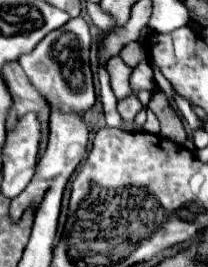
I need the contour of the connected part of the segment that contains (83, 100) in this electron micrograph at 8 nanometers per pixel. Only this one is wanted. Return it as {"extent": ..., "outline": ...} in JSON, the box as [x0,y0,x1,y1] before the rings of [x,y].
{"extent":[18,17,96,113],"outline":[[[72,17],[64,27],[48,33],[30,53],[22,55],[18,61],[26,71],[30,83],[46,97],[50,105],[56,105],[64,111],[84,113],[96,101],[94,87],[92,87],[92,73],[90,73],[90,29],[84,17]]]}

